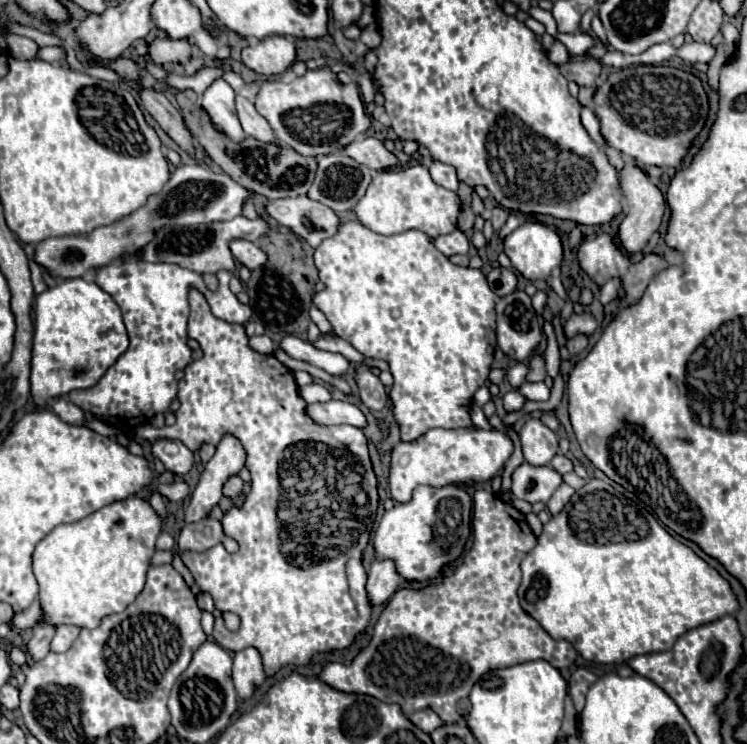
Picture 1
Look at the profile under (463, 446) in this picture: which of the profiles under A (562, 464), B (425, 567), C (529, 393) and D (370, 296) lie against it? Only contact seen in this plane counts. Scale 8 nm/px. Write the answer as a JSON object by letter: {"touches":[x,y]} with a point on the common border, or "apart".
{"A":"apart","B":{"touches":[433,487]},"C":"apart","D":{"touches":[436,427]}}

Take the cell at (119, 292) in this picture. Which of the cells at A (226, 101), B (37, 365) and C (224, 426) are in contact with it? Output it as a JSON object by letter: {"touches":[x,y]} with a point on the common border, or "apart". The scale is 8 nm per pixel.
{"A":"apart","B":{"touches":[125,329]},"C":{"touches":[208,306]}}

